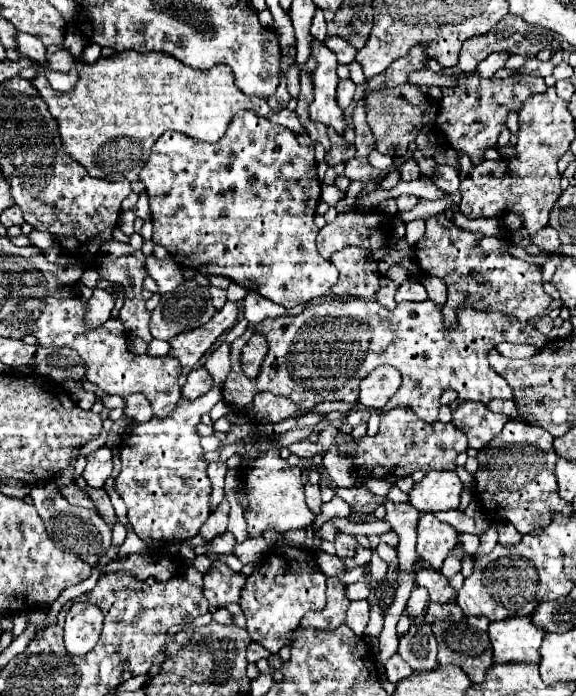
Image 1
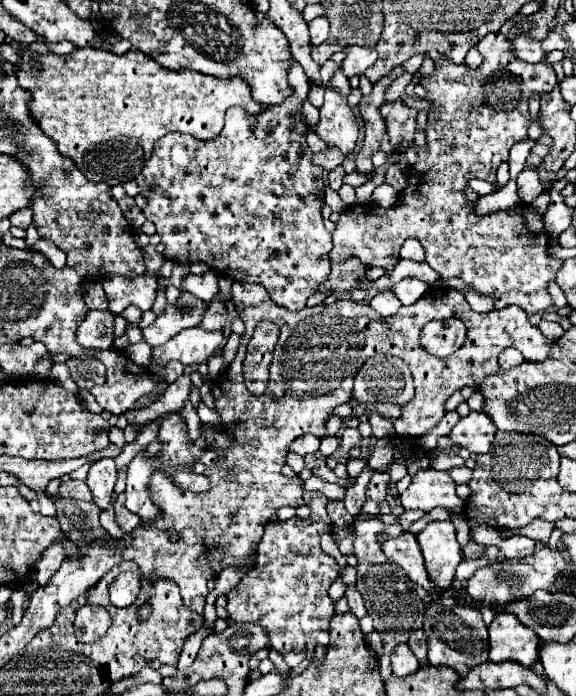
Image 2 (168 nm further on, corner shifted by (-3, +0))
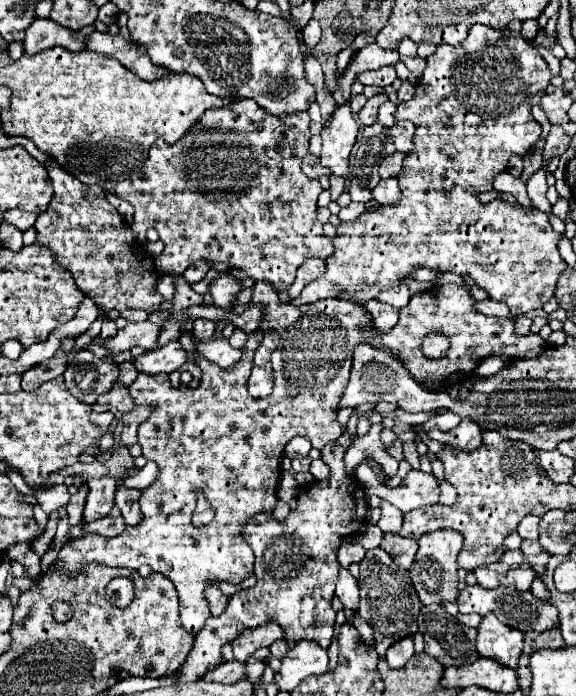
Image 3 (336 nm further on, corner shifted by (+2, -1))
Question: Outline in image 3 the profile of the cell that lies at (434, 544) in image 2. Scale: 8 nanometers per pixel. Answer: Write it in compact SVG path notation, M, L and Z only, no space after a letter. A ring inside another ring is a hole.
M437 529L431 533L425 533L419 539L419 551L415 557L413 567L409 569L413 587L421 599L423 605L443 605L447 601L455 601L459 595L459 577L457 577L457 555L463 547L463 537L461 533L453 529Z

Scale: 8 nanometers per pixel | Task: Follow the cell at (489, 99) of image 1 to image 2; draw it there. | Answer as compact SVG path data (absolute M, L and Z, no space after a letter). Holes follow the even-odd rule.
M500 32L484 36L476 46L484 58L480 68L466 68L466 64L456 66L450 60L446 60L446 56L440 56L434 74L420 80L420 84L428 88L426 98L434 102L434 112L432 118L428 116L428 126L426 126L428 150L424 154L424 150L416 148L418 162L408 170L408 188L400 192L396 206L380 208L376 204L358 204L346 208L340 214L336 228L332 232L334 246L328 256L330 260L336 262L342 262L350 256L358 256L362 264L382 266L390 272L394 264L400 260L398 252L402 242L406 238L418 238L426 250L426 262L430 264L432 270L440 274L442 280L460 278L464 284L468 284L468 288L476 290L478 294L490 296L496 308L506 308L510 304L516 304L528 314L542 314L554 304L550 294L546 292L546 282L554 280L560 268L560 262L546 254L548 236L542 218L536 212L532 212L532 208L528 206L522 206L520 210L476 216L472 212L472 202L464 198L464 190L470 178L496 182L496 170L500 162L508 160L508 150L512 148L512 144L528 138L530 96L538 92L538 88L552 90L556 86L556 74L552 66L544 62L540 64L528 64L520 60L506 62L508 60L506 46L510 46L510 42Z

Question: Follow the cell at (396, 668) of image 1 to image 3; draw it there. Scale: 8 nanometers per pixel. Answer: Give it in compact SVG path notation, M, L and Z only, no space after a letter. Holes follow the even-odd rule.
M409 635L409 637L393 643L393 645L387 649L385 659L387 659L387 663L389 663L393 669L401 669L413 655L415 655L415 651L413 651L413 635Z

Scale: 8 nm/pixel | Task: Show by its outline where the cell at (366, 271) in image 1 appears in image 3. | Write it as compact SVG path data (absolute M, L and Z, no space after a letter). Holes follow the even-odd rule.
M309 259L309 261L305 261L305 263L297 269L297 277L295 277L293 285L289 287L289 297L297 297L297 295L301 293L301 289L303 289L309 281L317 279L323 271L325 271L323 259Z

